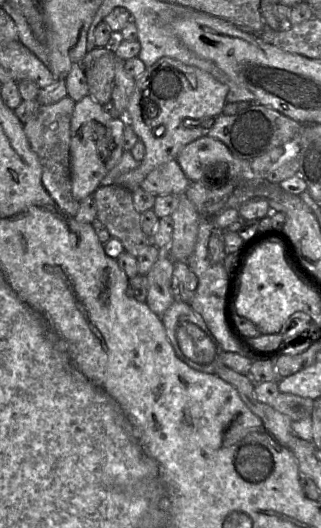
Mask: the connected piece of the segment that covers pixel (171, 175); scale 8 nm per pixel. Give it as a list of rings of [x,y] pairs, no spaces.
[[[172,160],[150,172],[140,187],[155,196],[184,196],[189,184],[178,162]]]

